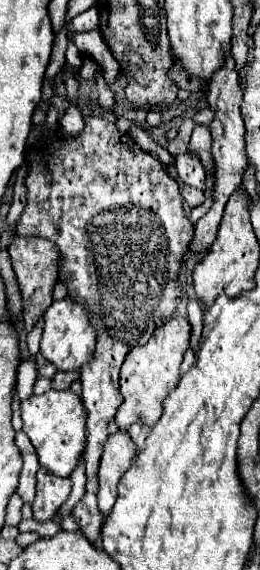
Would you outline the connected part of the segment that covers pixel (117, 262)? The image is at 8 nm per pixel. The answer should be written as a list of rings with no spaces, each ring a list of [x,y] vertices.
[[[90,116],[84,120],[84,130],[74,140],[62,140],[58,134],[46,138],[42,146],[36,142],[28,148],[30,172],[24,180],[26,186],[26,206],[16,224],[18,236],[38,236],[56,244],[60,252],[58,280],[66,284],[68,294],[80,294],[80,302],[92,314],[90,322],[96,330],[96,350],[94,360],[80,370],[82,382],[82,402],[88,410],[86,424],[86,494],[74,506],[72,516],[82,526],[84,536],[96,544],[100,538],[100,528],[104,516],[96,506],[96,472],[102,454],[102,446],[108,438],[106,426],[112,422],[118,406],[122,404],[122,394],[118,390],[118,374],[124,358],[132,346],[146,344],[156,330],[156,316],[166,322],[174,316],[182,302],[180,286],[180,266],[184,252],[188,250],[194,226],[182,210],[180,184],[170,176],[162,162],[148,152],[144,152],[128,134],[116,130],[112,122]]]

